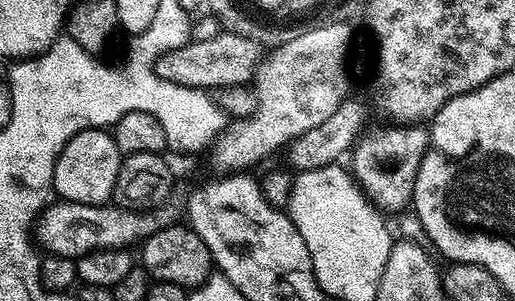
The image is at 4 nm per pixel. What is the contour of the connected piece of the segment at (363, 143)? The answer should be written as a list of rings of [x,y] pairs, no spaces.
[[[392,122],[389,125],[389,128],[376,128],[373,132],[365,131],[350,153],[350,172],[356,184],[376,208],[388,214],[411,205],[420,163],[428,152],[429,133],[427,127],[416,122]]]

